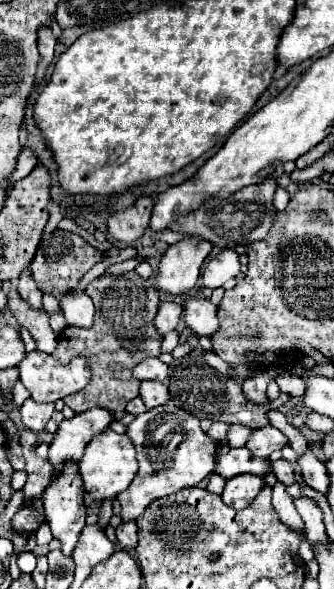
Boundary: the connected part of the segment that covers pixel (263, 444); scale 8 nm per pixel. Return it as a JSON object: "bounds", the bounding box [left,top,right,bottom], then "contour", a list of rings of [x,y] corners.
{"bounds":[246,425,288,457],"contour":[[[268,425],[262,429],[254,429],[252,437],[248,437],[246,447],[258,457],[270,457],[272,451],[280,451],[286,443],[288,443],[288,439],[276,427]]]}

